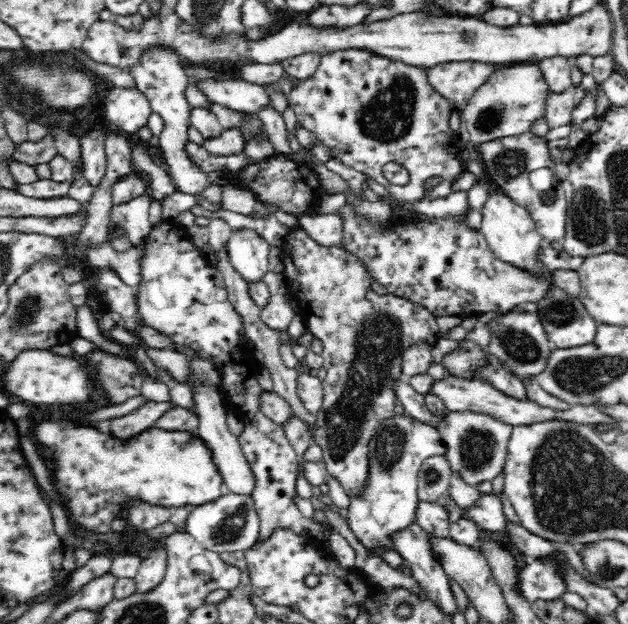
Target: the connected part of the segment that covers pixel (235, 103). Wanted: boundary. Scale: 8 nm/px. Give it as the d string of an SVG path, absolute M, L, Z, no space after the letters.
M235 77L227 79L227 81L221 81L221 79L207 79L207 81L193 82L189 80L189 83L195 84L199 92L203 92L203 96L207 98L209 104L221 104L237 112L246 113L247 115L255 115L265 105L270 105L270 99L267 92L265 92L264 86L260 86L254 83L249 83L245 80L240 80Z

